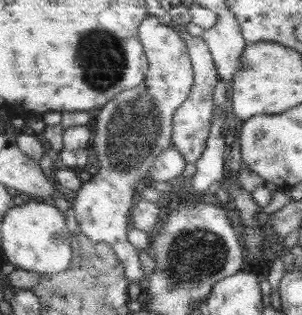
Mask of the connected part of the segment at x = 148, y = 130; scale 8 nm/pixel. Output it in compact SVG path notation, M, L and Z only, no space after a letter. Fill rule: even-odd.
M148 16L139 28L141 43L149 60L150 70L139 87L120 92L100 109L92 146L95 150L98 172L84 182L75 193L72 203L82 234L93 241L109 244L119 256L125 275L131 282L142 284L146 290L148 273L137 248L129 241L131 210L134 193L151 184L151 170L157 156L174 147L175 112L183 106L195 86L195 68L190 50L181 34L169 24Z

